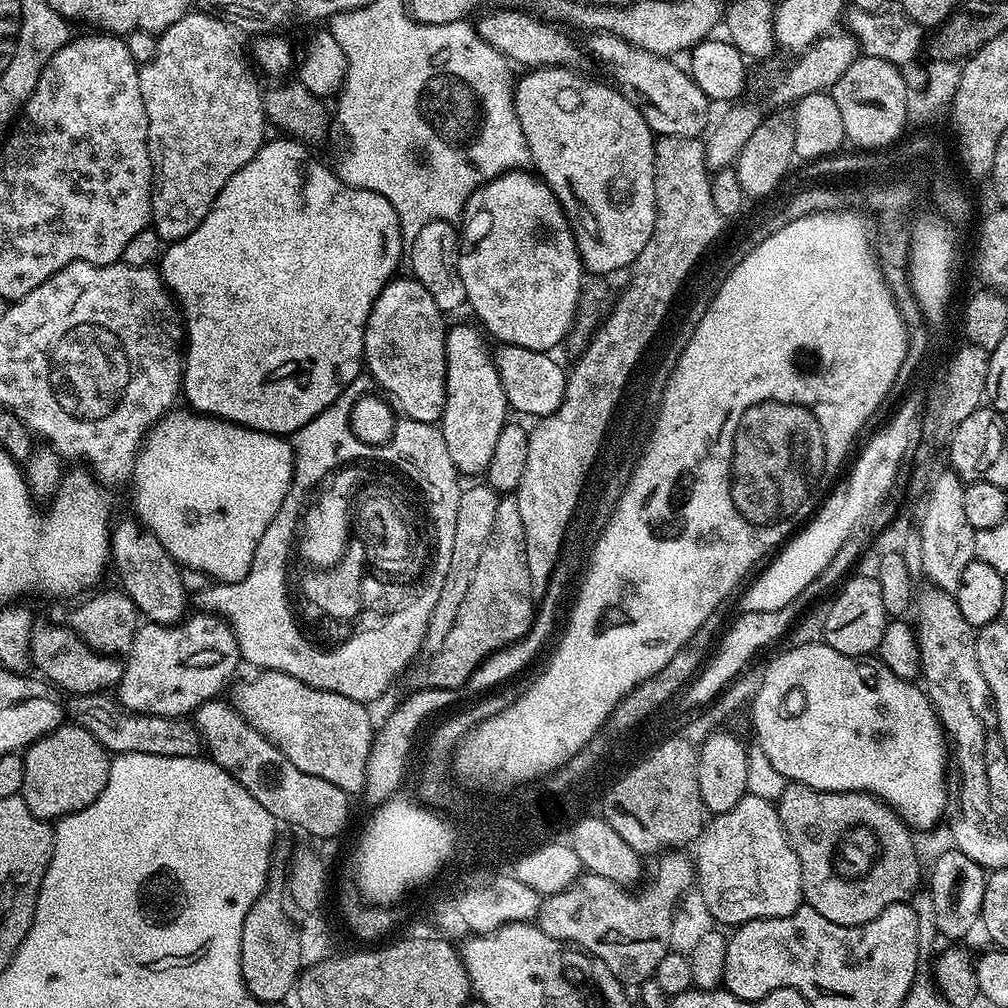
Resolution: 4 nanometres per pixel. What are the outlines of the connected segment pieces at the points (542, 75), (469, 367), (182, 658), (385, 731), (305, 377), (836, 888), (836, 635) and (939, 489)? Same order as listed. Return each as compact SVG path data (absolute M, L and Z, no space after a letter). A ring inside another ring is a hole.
M572 66L525 71L525 76L521 80L519 77L514 84L514 106L532 155L531 167L550 186L562 210L568 215L568 225L580 251L581 265L589 273L619 272L635 262L638 254L642 254L642 246L650 242L650 234L654 234L657 137L643 114L620 93L619 88L608 82L599 84L576 71L580 70Z
M475 323L456 324L447 329L446 346L446 406L438 421L442 438L446 438L446 450L450 450L450 462L454 462L461 477L487 473L490 457L498 434L502 434L510 420L508 399L502 390L502 378L496 368L493 353L488 352L489 341Z
M200 610L197 616L191 616L173 625L148 622L137 627L136 637L118 685L118 703L121 708L127 708L129 712L141 712L147 716L184 718L195 713L196 708L207 700L217 699L223 693L220 691L223 690L224 683L235 674L236 667L241 667L242 664L232 627L220 619L219 615L207 610Z
M425 687L408 697L388 718L382 729L377 729L373 737L370 758L367 759L366 782L363 797L368 805L382 804L395 795L401 788L400 782L406 772L408 756L414 742L414 736L422 722L430 715L454 705L460 698L457 688Z
M279 138L280 140L269 139L258 150L258 154L254 154L254 158L250 158L250 162L246 162L246 166L242 166L242 170L238 170L238 174L234 174L234 178L230 178L230 182L226 182L226 186L222 186L222 194L218 194L218 198L214 198L214 206L210 206L210 210L206 214L206 218L202 218L202 222L188 236L183 236L180 240L171 241L163 249L162 255L158 261L158 271L164 278L164 284L168 287L168 291L172 293L181 313L184 322L184 330L186 333L186 347L184 348L184 383L182 385L183 399L188 399L187 407L194 412L203 412L206 416L218 416L222 420L228 420L232 424L241 424L244 428L253 428L259 432L275 432L277 434L291 434L297 432L302 426L306 426L306 422L310 422L318 414L322 414L322 410L326 410L326 406L330 406L338 398L338 394L342 394L342 390L346 386L350 386L350 382L354 382L354 378L362 375L362 361L364 358L364 327L368 321L370 310L374 306L376 299L380 297L380 291L388 285L388 281L397 275L396 267L399 266L400 260L402 264L402 237L400 234L400 223L398 222L398 214L394 210L394 206L390 206L390 202L386 202L386 198L382 198L376 192L371 192L365 188L352 188L345 180L340 179L335 171L332 172L320 160L312 157L312 152L307 143L301 142L295 138Z
M788 782L783 786L778 811L784 833L788 835L802 866L804 904L818 910L822 918L830 918L830 922L843 928L865 924L878 918L886 906L907 901L908 895L922 884L920 860L916 857L916 844L912 841L913 829L900 819L895 808L889 808L883 800L876 799L868 792L819 792L799 782ZM855 828L876 836L876 844L862 844L859 848L854 844L840 844Z
M852 574L839 585L832 598L828 613L822 616L823 643L838 650L838 654L857 658L871 657L879 649L882 634L890 623L886 606L882 606L882 586L878 586L876 577Z
M944 470L926 492L923 501L924 514L918 518L918 542L920 540L920 564L929 576L931 583L943 592L955 593L962 578L962 570L976 559L974 534L976 529L970 526L963 512L963 499L966 484L952 470Z

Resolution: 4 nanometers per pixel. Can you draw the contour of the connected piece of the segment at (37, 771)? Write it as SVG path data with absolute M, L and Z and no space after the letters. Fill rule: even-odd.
M75 722L61 724L49 736L29 744L22 755L26 778L22 781L20 795L26 806L30 806L30 814L39 820L55 822L61 816L69 816L90 806L90 802L102 794L106 778L110 778L112 760L106 755L106 749L97 742L94 734Z

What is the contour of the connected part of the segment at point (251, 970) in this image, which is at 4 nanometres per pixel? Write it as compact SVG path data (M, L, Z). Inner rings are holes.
M280 866L273 867L268 887L250 906L246 922L242 926L242 946L240 947L240 965L247 995L268 1005L283 1001L283 996L293 991L302 971L299 958L299 934L295 923L288 921L284 913L286 908L286 872Z

